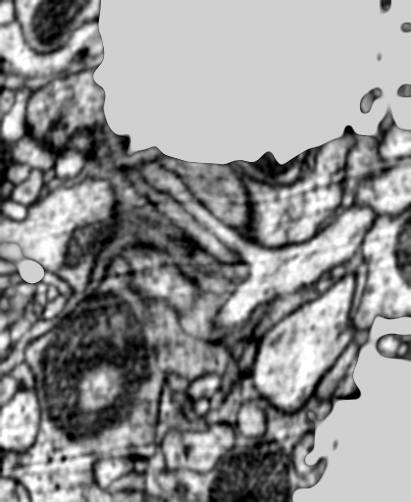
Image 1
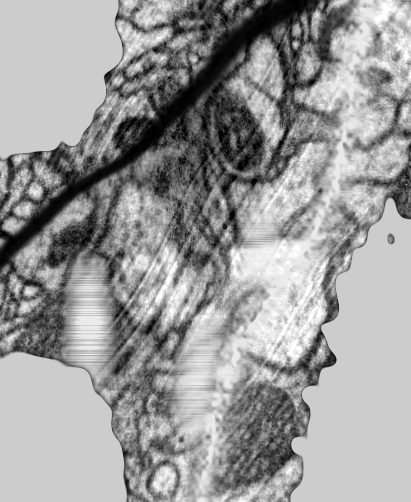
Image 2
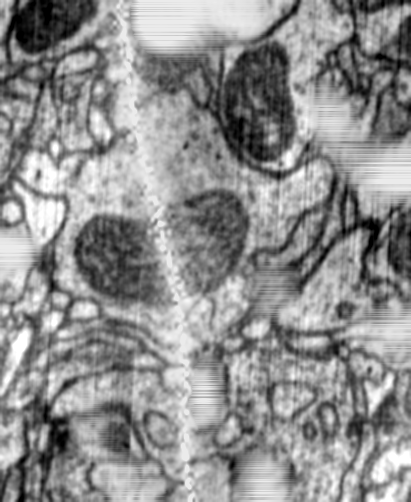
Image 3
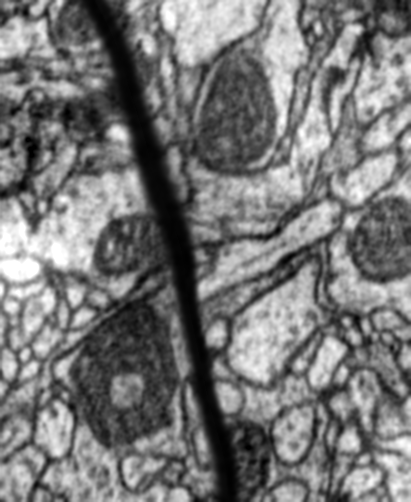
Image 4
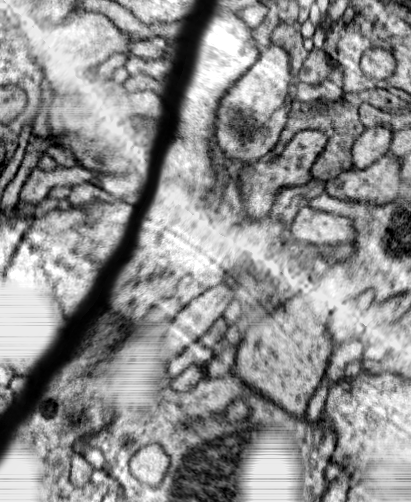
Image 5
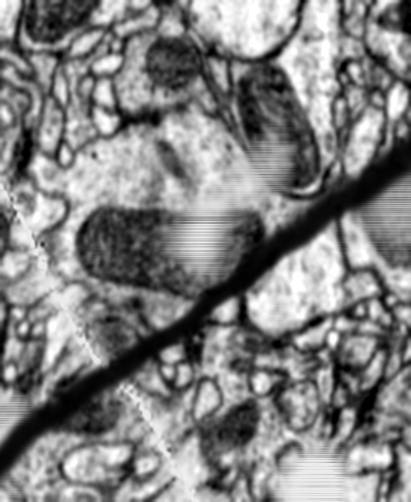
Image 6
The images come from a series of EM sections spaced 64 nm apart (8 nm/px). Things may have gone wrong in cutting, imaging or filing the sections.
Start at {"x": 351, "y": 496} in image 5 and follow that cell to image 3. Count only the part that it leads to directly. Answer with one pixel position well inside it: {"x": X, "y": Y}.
{"x": 406, "y": 455}

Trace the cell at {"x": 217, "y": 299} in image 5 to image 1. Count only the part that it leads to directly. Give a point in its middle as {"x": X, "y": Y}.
{"x": 279, "y": 271}

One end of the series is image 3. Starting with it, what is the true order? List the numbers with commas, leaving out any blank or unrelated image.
3, 6, 4, 1, 2, 5

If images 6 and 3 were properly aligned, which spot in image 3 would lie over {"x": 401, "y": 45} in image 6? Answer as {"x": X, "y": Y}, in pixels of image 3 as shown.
{"x": 387, "y": 17}

